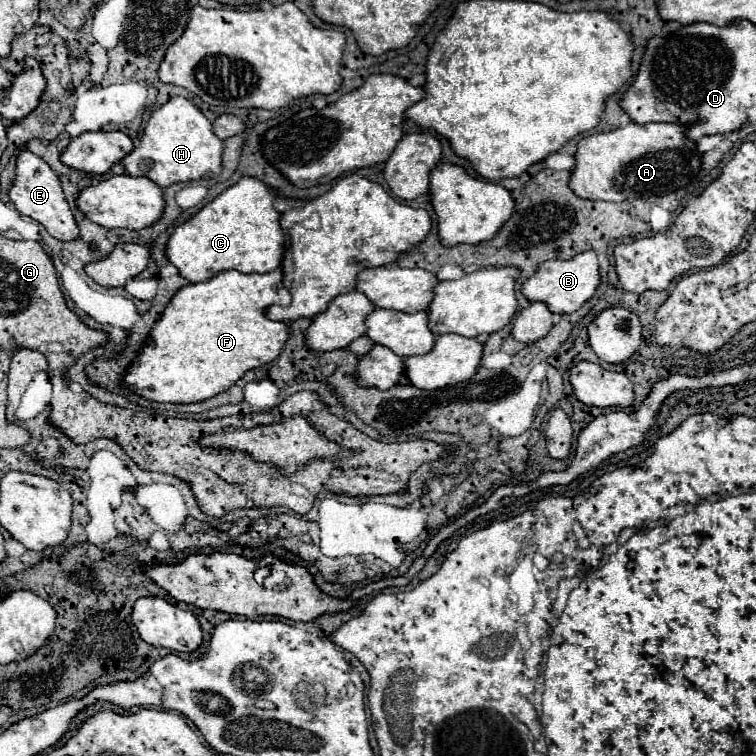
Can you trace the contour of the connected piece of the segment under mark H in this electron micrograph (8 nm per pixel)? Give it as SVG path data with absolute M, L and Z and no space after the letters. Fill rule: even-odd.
M178 96L152 112L142 132L140 146L122 158L122 166L126 174L150 178L160 188L166 188L174 182L220 176L222 146L224 142L212 132L212 122L190 100Z

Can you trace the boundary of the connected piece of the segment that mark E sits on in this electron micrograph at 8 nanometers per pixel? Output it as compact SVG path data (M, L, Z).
M22 150L16 158L16 178L10 188L10 200L20 214L30 216L36 222L40 222L48 230L50 236L58 240L74 240L78 236L78 226L76 226L76 220L72 216L68 202L64 200L58 174L42 158L38 158L36 154L28 150Z

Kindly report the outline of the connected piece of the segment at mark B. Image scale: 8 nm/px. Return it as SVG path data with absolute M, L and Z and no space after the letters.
M582 252L570 260L546 260L546 262L542 262L542 266L538 266L536 274L522 284L522 294L530 302L546 304L550 312L572 314L594 296L598 284L600 284L600 274L598 274L596 254Z

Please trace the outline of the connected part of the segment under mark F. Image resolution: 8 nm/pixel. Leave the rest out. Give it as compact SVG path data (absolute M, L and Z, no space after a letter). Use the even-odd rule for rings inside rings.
M280 268L266 274L242 274L238 270L226 270L208 282L196 282L180 288L152 326L156 328L156 340L150 338L144 344L140 354L128 366L122 382L132 394L154 402L190 404L216 396L218 392L236 384L248 370L266 366L280 354L288 338L288 328L284 322L264 318L264 310L278 302L290 302L290 294L282 284Z

